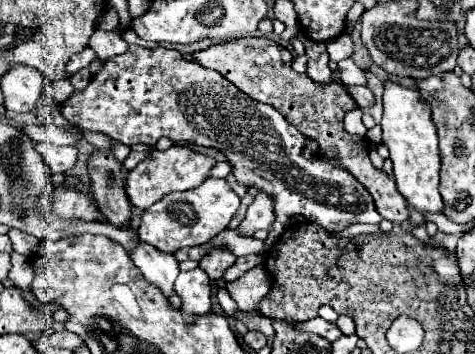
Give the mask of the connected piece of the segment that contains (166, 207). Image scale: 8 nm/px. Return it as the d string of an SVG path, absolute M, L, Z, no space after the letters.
M209 177L199 187L183 193L169 193L159 203L145 209L141 213L141 225L137 233L139 233L139 239L153 245L155 249L165 253L175 253L181 247L209 243L229 225L237 209L239 209L239 197L229 187L229 183L225 179Z

